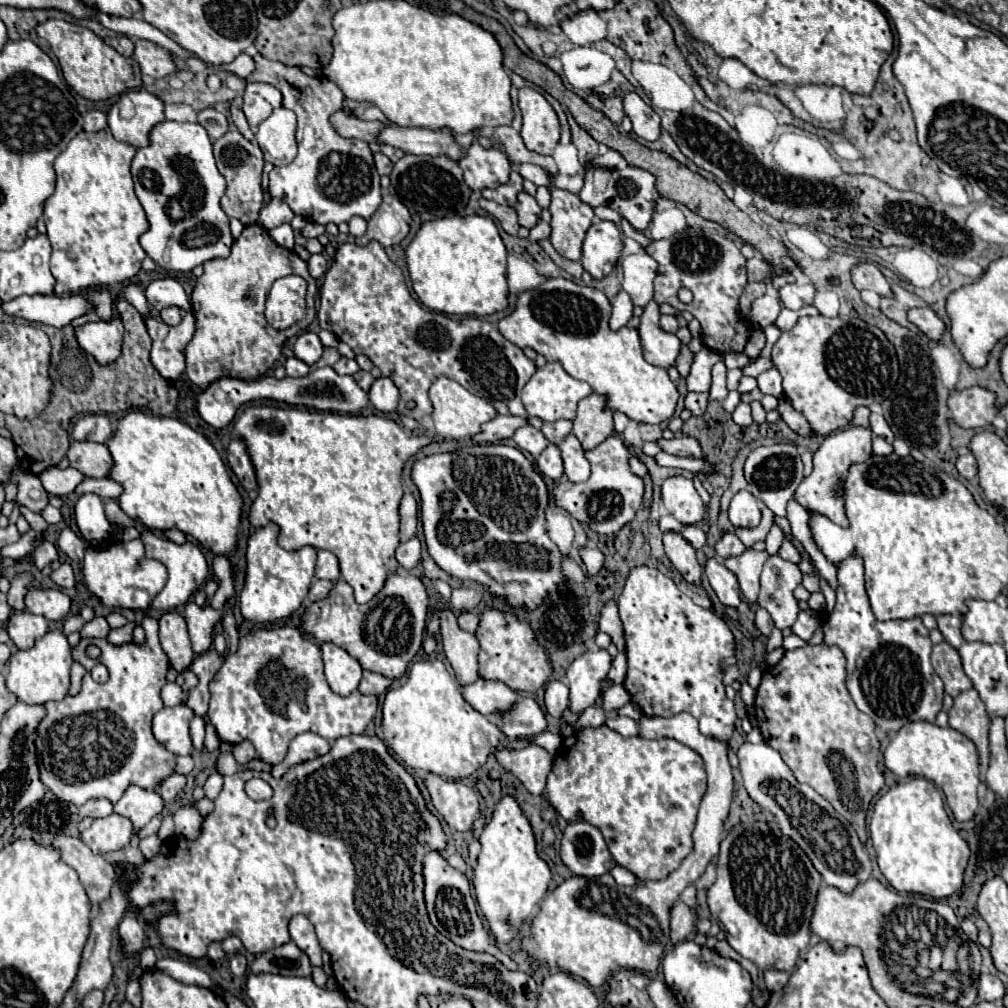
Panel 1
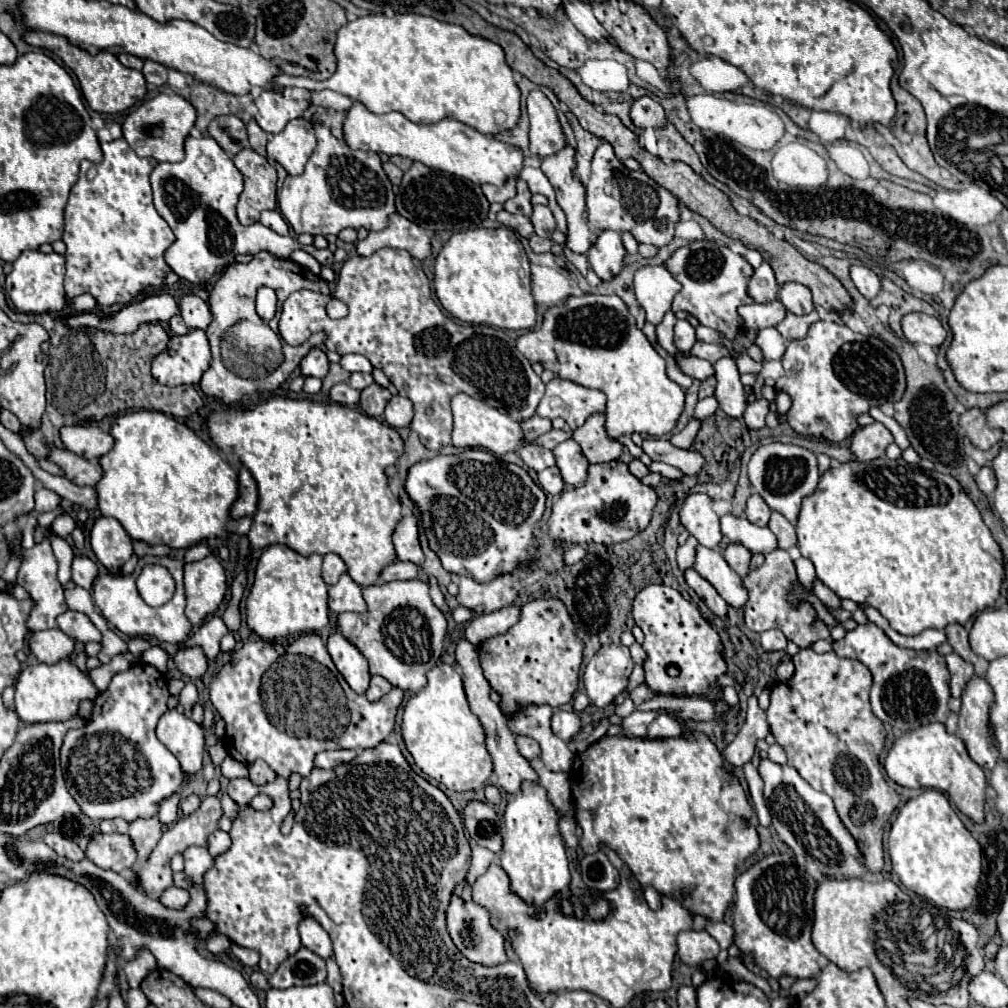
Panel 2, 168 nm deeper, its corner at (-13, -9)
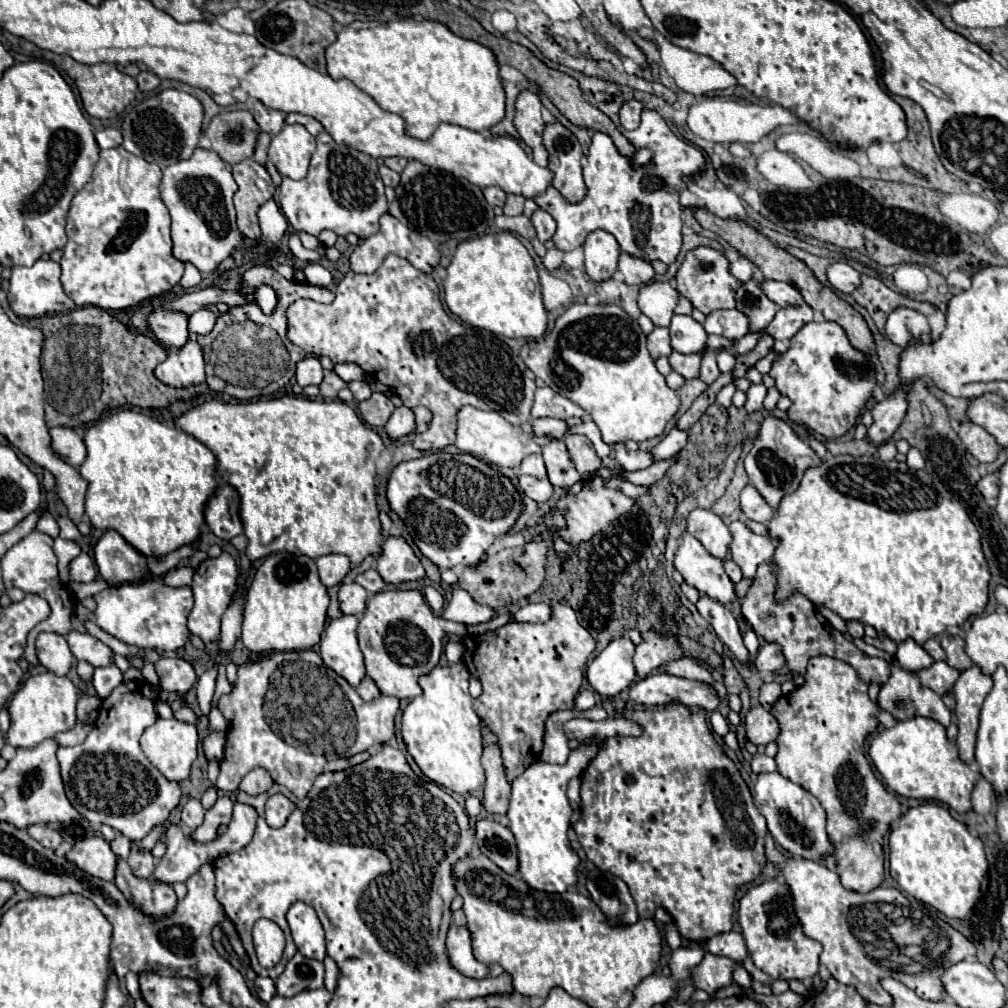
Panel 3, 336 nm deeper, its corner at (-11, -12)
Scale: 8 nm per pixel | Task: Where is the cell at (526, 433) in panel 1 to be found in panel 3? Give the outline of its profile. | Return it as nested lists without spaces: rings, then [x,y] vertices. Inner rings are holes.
[[[541,454],[527,456],[519,466],[519,474],[531,474],[535,478],[545,478],[547,470],[545,470],[545,464],[543,464],[543,456]]]

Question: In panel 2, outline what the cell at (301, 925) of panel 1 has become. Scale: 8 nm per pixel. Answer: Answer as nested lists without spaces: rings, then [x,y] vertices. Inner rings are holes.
[[[301,909],[301,913],[303,913],[303,919],[299,923],[299,937],[303,947],[307,947],[309,951],[317,953],[323,959],[329,959],[333,955],[333,947],[327,931],[311,915],[307,915],[305,909]]]

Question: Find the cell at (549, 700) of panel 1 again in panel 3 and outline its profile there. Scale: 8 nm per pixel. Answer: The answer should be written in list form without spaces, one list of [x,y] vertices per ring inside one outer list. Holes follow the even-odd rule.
[[[581,690],[575,698],[575,708],[577,710],[589,710],[597,704],[597,696],[593,690]]]

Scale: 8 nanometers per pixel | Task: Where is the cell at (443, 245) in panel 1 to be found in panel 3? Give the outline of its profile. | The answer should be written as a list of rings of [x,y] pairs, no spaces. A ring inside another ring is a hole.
[[[497,232],[485,234],[479,238],[463,240],[457,244],[457,250],[447,266],[447,278],[443,280],[445,304],[447,308],[461,318],[461,322],[493,334],[503,334],[509,338],[541,338],[547,330],[547,310],[541,300],[539,278],[535,270],[535,262],[529,256],[527,248],[511,234],[511,232]]]

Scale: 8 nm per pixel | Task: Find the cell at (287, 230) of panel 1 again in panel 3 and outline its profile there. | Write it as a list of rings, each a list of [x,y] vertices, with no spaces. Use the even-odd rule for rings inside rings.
[[[307,262],[307,264],[303,264],[301,272],[305,274],[307,282],[315,284],[315,286],[329,286],[333,282],[329,270],[323,268],[319,262]]]

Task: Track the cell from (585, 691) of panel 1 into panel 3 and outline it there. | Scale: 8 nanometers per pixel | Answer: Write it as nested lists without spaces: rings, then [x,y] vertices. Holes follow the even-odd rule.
[[[627,636],[613,640],[605,650],[601,650],[587,666],[587,682],[603,698],[615,698],[635,680],[633,668],[635,646]]]

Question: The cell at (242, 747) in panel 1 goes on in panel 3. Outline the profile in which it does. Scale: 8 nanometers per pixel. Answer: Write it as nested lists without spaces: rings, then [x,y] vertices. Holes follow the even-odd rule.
[[[253,768],[239,784],[239,790],[247,792],[247,794],[261,794],[267,792],[273,786],[273,780],[269,776],[267,770],[263,768]]]

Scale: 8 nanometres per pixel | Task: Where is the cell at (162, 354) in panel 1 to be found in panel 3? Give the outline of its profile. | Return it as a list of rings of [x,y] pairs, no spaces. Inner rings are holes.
[[[189,340],[179,350],[169,352],[165,362],[155,368],[155,378],[175,388],[187,388],[205,382],[205,362],[199,342]]]

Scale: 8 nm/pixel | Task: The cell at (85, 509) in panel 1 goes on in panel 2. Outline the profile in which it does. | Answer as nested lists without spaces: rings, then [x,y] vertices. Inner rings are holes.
[[[99,517],[91,529],[91,547],[107,571],[119,571],[133,555],[133,541],[113,517]]]

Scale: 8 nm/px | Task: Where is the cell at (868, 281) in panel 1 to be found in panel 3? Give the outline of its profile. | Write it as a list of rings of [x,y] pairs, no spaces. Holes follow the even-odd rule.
[[[847,262],[831,264],[827,270],[827,278],[833,288],[845,294],[851,294],[855,288],[861,286],[861,274],[855,268],[851,268]]]

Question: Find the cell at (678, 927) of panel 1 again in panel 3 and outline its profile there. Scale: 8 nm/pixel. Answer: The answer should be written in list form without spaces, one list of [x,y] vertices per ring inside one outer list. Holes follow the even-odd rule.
[[[705,952],[703,960],[691,970],[691,978],[695,988],[701,988],[707,994],[713,994],[717,988],[727,986],[731,982],[733,968],[735,968],[735,962],[727,960],[725,956],[715,956],[711,952]]]

